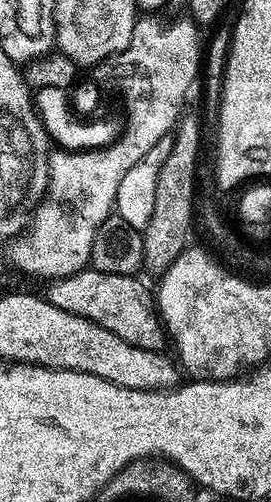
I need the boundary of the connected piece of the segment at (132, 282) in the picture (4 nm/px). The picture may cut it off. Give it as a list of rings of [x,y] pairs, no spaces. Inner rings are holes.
[[[88,268],[79,270],[64,278],[54,279],[45,291],[47,301],[57,308],[73,316],[79,316],[113,332],[113,336],[121,336],[129,344],[146,350],[164,349],[165,331],[159,321],[157,307],[153,301],[152,291],[147,291],[143,282],[138,282],[136,275],[109,275]]]

